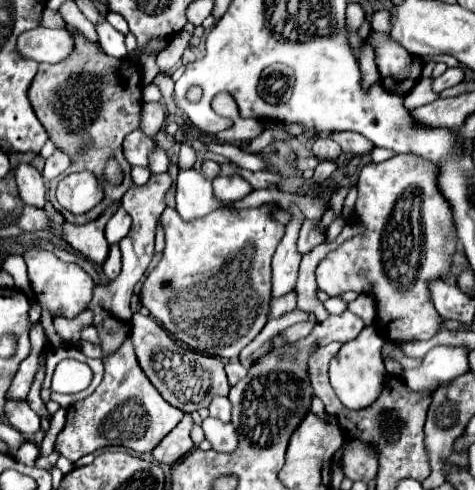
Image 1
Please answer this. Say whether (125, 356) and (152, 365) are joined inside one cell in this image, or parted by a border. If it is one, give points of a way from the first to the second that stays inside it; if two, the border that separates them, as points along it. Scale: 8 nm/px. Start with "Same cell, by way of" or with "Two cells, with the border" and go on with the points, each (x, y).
Two cells, with the border (130, 335), (136, 356), (139, 358), (140, 366), (148, 380), (153, 382), (156, 390), (160, 392), (166, 402), (179, 408), (186, 414)

